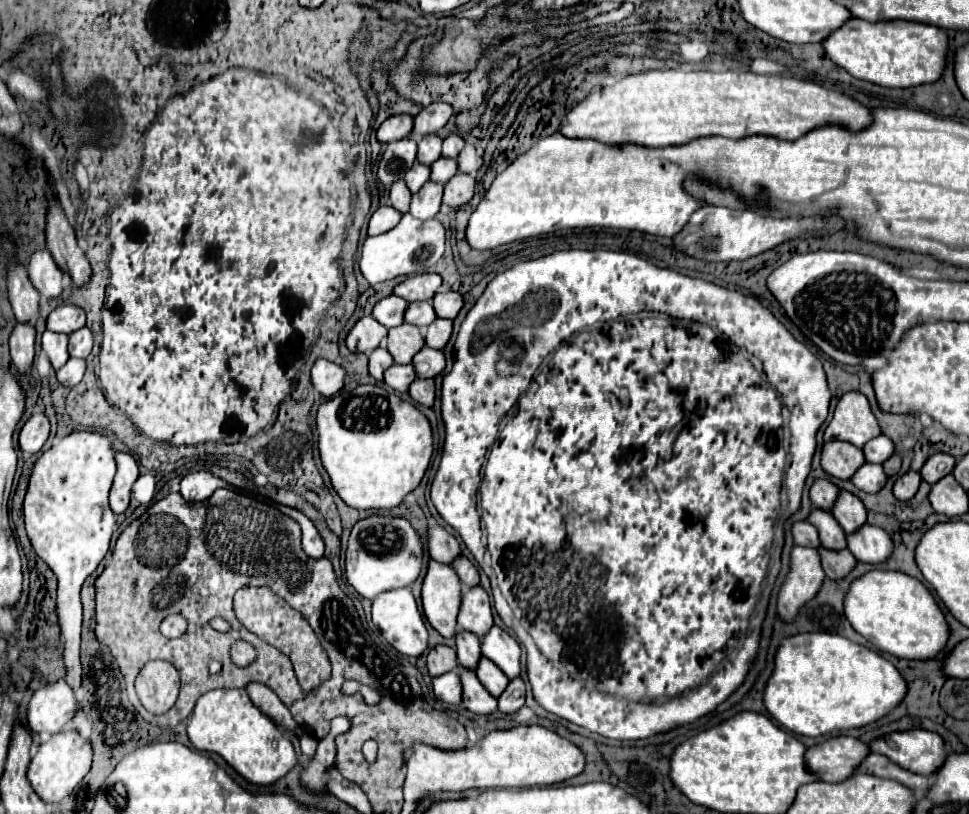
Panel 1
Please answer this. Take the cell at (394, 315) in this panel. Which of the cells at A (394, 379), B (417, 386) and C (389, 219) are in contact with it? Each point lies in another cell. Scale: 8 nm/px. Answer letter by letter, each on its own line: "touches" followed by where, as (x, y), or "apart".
A: apart
B: apart
C: apart

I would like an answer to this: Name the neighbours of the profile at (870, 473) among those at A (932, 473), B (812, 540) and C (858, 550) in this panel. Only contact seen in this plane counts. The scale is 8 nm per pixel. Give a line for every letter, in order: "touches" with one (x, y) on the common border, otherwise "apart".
A: apart
B: apart
C: apart

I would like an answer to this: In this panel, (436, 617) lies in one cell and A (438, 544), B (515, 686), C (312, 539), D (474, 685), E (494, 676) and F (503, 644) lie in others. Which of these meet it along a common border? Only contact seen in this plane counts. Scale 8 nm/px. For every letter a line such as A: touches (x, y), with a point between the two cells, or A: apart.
A: touches (440, 561)
B: apart
C: apart
D: apart
E: apart
F: apart

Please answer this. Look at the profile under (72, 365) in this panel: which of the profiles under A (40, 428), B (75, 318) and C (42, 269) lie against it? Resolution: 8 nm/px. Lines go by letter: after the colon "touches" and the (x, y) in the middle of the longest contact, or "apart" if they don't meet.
A: apart
B: apart
C: apart

